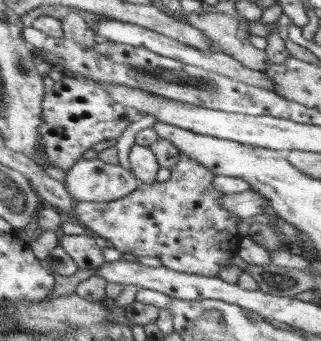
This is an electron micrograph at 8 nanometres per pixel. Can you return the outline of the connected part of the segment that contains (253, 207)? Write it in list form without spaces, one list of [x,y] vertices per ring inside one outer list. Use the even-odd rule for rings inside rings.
[[[250,188],[241,193],[228,193],[218,199],[220,208],[226,208],[238,218],[252,218],[256,214],[263,214],[266,205],[270,204],[264,194]]]

